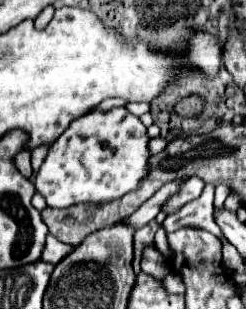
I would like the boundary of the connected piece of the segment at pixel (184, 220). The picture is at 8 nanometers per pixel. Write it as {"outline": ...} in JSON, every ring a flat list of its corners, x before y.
{"outline":[[206,184,198,200,192,200,190,204,184,204,178,212,170,214,162,226,166,228,166,232,178,228,200,228,220,236,220,228,212,218,212,202,214,202,214,186]]}

